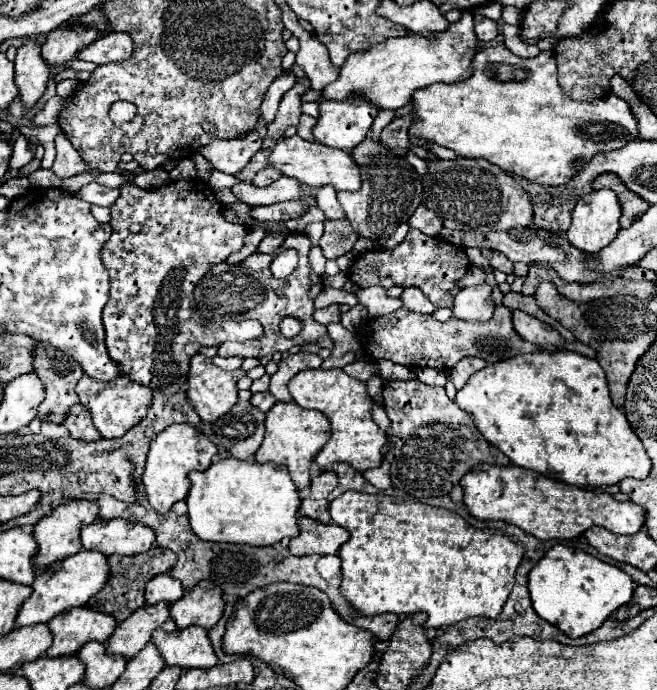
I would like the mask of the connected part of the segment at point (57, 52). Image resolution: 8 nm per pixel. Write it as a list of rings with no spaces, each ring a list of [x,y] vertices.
[[[60,26],[58,30],[48,32],[46,42],[42,44],[42,58],[50,68],[64,66],[72,60],[78,60],[80,48],[86,48],[98,38],[94,28],[84,26]]]

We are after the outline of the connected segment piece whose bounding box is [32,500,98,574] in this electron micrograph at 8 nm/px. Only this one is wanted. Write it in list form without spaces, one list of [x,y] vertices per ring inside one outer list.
[[[72,500],[66,504],[60,504],[58,508],[54,508],[54,512],[50,516],[44,516],[36,526],[34,526],[34,540],[38,544],[38,552],[34,554],[34,566],[36,566],[36,574],[40,574],[42,570],[50,568],[52,564],[56,564],[58,560],[64,560],[68,556],[72,556],[74,552],[82,550],[80,544],[80,530],[88,524],[92,524],[94,520],[98,520],[98,506],[96,502],[90,500]]]

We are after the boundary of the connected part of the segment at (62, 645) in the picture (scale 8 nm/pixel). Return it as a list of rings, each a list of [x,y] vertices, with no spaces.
[[[72,608],[56,616],[48,626],[54,636],[54,642],[46,650],[46,654],[50,658],[58,658],[58,656],[76,654],[86,642],[92,640],[104,644],[114,632],[116,620],[108,614],[90,608]]]

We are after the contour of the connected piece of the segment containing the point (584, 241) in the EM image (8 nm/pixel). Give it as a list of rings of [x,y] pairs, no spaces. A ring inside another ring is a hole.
[[[594,190],[576,202],[566,238],[582,252],[598,252],[616,238],[620,214],[622,210],[612,190]]]

